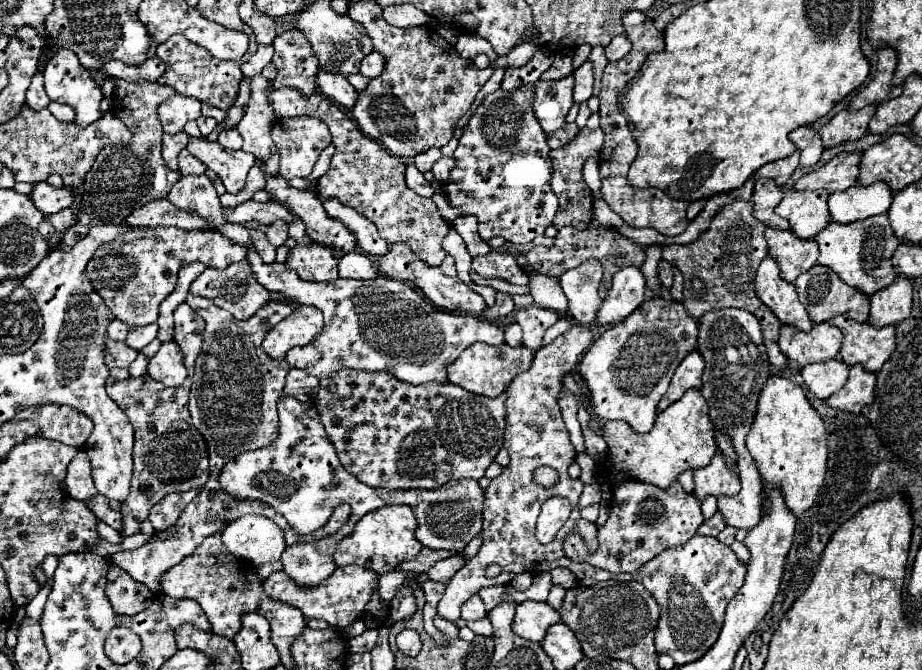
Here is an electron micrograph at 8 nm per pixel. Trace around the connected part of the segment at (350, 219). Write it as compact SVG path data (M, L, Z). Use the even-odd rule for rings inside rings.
M328 198L326 202L322 202L322 206L332 218L338 218L354 234L356 244L362 252L370 256L382 256L390 250L390 244L378 236L378 230L370 224L370 220L366 220L354 208L338 202L336 198Z

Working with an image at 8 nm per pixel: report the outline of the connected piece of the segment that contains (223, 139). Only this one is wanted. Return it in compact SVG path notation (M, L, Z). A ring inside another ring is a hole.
M236 128L232 130L222 130L218 134L218 142L226 148L226 150L240 150L242 148L242 136L238 134Z

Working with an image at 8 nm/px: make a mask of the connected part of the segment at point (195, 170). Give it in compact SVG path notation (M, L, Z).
M186 148L178 156L178 162L180 162L180 172L182 174L202 174L206 170L206 166L198 158L194 158Z

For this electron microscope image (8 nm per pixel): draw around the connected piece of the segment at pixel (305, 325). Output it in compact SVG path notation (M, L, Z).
M298 306L292 316L282 320L266 334L262 348L272 358L284 358L290 348L310 344L320 332L322 312L314 306Z

